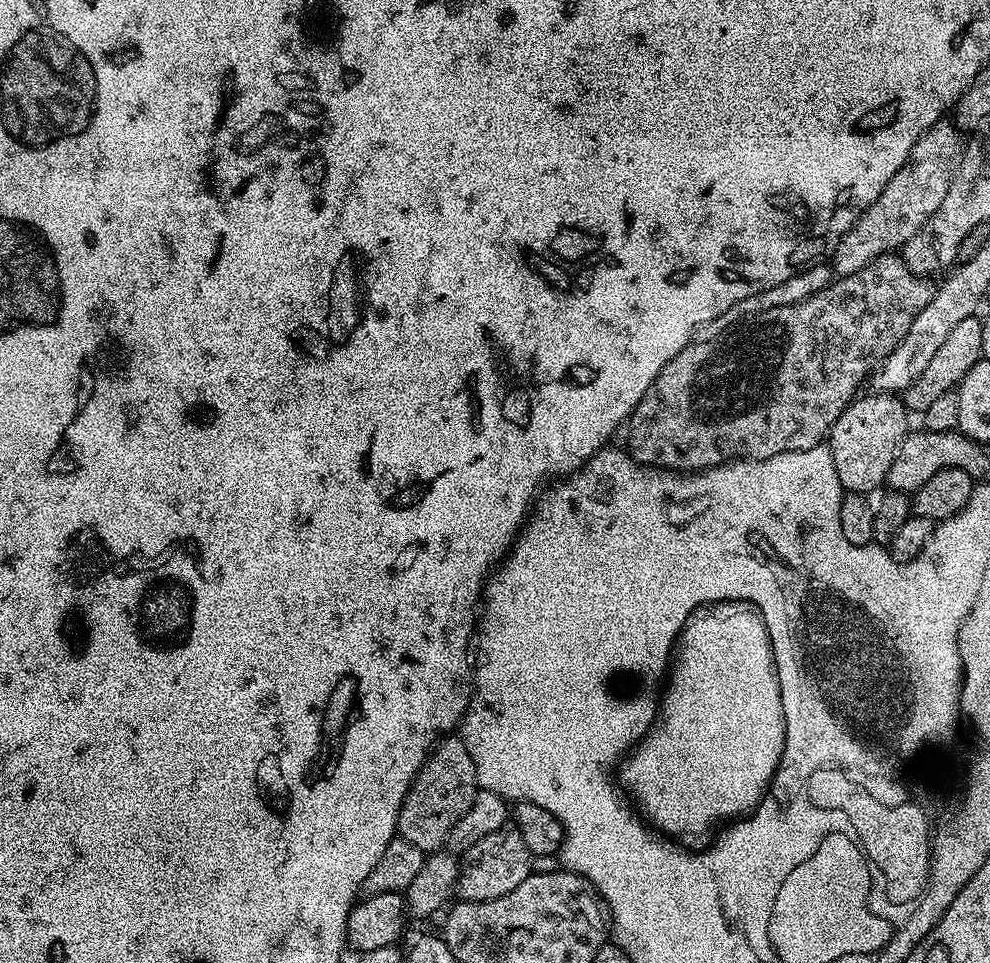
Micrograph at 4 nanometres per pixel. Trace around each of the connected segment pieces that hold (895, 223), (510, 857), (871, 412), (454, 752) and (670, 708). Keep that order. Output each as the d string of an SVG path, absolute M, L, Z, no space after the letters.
M947 119L939 120L922 134L922 138L918 138L918 142L914 146L914 150L910 150L910 158L902 166L902 170L898 170L898 174L894 174L894 178L890 178L890 182L886 182L886 190L882 190L882 194L878 194L876 201L856 219L854 226L840 239L838 246L832 252L830 267L837 277L858 274L858 270L862 270L862 266L870 266L870 262L874 262L874 258L887 256L903 249L904 243L910 238L914 238L914 234L918 234L918 230L926 222L926 218L930 218L930 214L934 214L934 210L938 210L938 206L942 206L942 198L946 198L946 190L950 190L950 182L956 176L965 143L966 140L961 129Z
M505 826L486 834L486 838L474 842L468 852L463 853L460 876L456 880L455 895L461 901L486 902L510 894L514 886L522 886L527 876L534 871L532 851L522 842L522 834L514 826Z
M861 395L848 405L847 410L832 423L826 440L834 454L834 470L838 470L840 485L847 491L861 494L872 494L879 484L887 481L890 462L894 462L898 446L902 446L904 437L910 431L910 412L899 395L867 395Z
M449 734L443 737L428 753L427 760L402 802L396 823L399 839L418 846L418 850L425 854L441 851L447 845L450 830L454 830L458 818L462 818L462 814L470 810L477 791L476 771L470 750L466 750L459 735Z
M740 604L712 608L712 612L690 618L680 631L663 692L658 700L656 723L632 749L632 757L619 769L618 776L643 819L655 831L664 836L672 831L697 837L720 816L740 812L753 801L759 801L764 794L765 780L772 780L776 771L776 755L781 753L777 700L780 683L764 620L752 616Z

